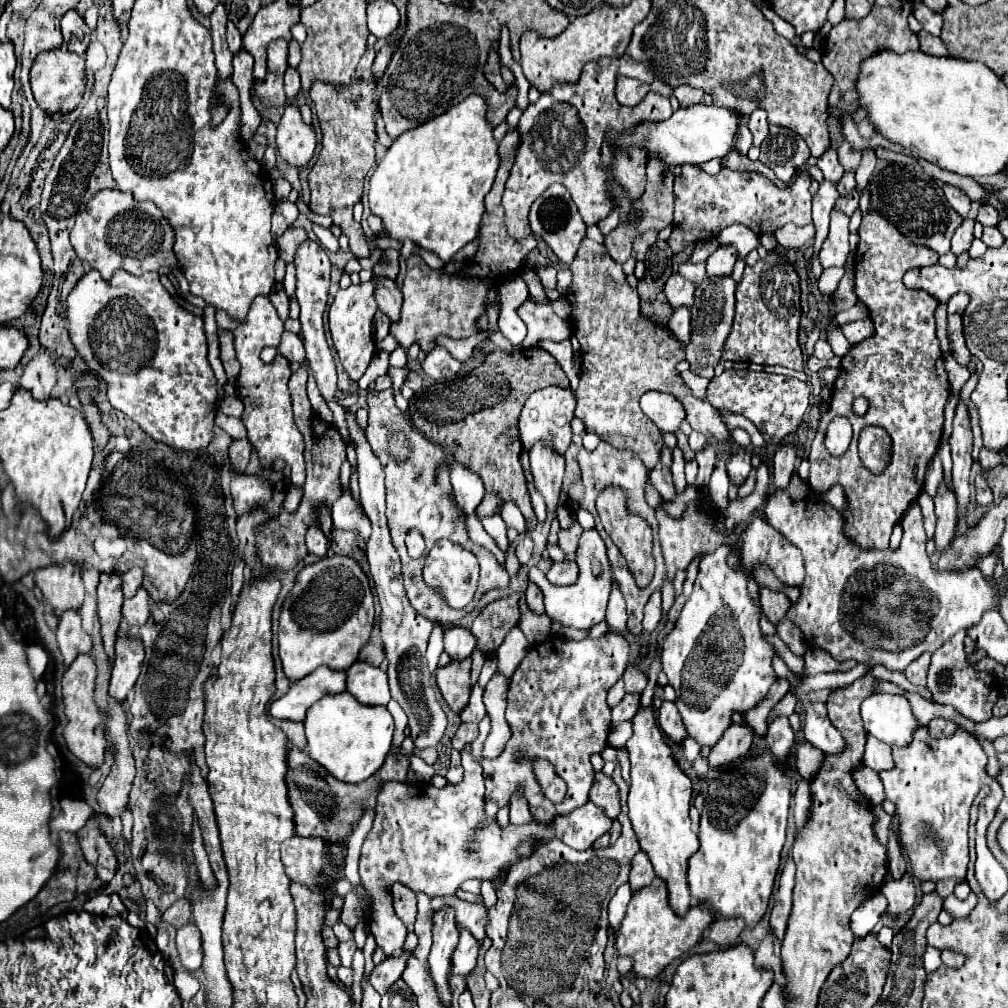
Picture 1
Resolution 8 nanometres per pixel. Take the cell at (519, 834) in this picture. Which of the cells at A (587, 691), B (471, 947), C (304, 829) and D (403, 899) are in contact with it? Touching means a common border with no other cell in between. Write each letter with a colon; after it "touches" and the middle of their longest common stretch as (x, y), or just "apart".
A: touches (484, 781)
B: apart
C: touches (380, 787)
D: touches (393, 903)

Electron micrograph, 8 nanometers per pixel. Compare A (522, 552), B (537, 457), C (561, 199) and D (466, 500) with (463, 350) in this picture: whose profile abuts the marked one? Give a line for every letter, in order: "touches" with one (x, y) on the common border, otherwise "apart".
A: apart
B: apart
C: apart
D: apart

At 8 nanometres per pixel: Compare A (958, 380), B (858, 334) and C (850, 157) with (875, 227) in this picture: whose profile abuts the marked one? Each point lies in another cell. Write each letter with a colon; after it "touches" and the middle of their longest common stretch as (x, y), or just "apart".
A: touches (947, 374)
B: touches (871, 335)
C: apart

